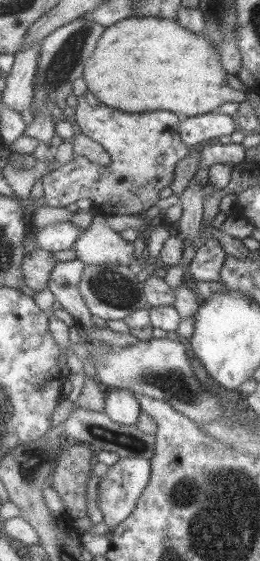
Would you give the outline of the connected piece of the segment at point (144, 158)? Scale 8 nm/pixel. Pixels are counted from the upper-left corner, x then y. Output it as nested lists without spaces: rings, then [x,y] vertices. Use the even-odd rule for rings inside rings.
[[[85,92],[76,98],[77,106],[74,108],[74,121],[80,128],[80,133],[97,142],[109,154],[110,162],[100,166],[90,162],[87,158],[75,156],[71,161],[59,165],[56,170],[46,173],[38,181],[44,189],[44,202],[50,207],[66,207],[78,200],[92,201],[103,215],[133,214],[138,215],[158,202],[158,193],[169,186],[173,180],[173,170],[177,160],[180,160],[191,147],[182,144],[179,138],[179,120],[181,117],[172,112],[145,111],[142,113],[128,113],[102,106],[96,96]]]

